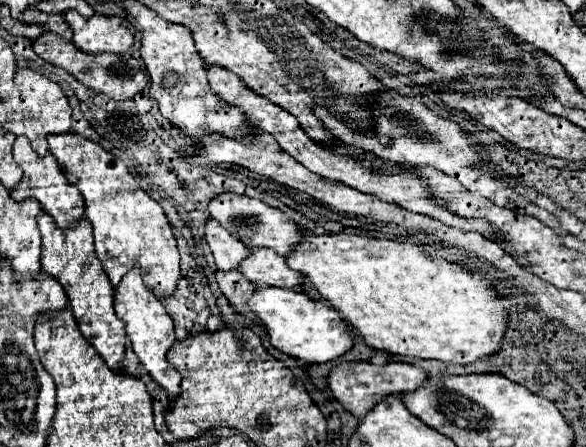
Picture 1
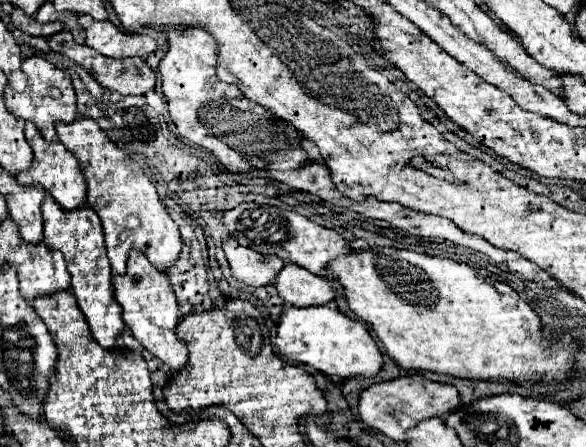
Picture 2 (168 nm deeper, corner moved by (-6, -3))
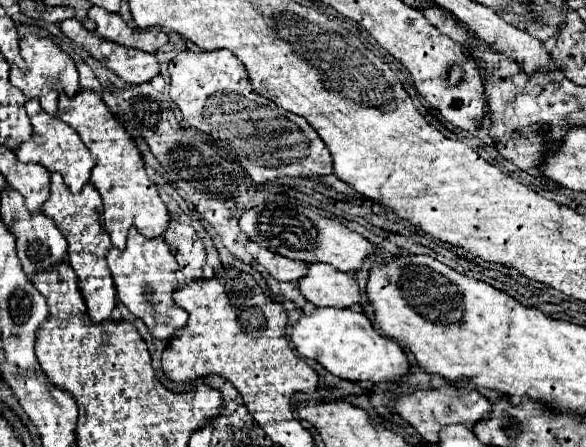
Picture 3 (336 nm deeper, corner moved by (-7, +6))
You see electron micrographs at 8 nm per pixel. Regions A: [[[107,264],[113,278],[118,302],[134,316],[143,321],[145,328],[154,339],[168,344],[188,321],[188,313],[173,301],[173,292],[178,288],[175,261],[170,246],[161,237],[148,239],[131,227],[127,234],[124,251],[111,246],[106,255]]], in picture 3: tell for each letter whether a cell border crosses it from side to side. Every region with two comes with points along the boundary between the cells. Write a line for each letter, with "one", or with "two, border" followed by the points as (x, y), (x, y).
A: one

